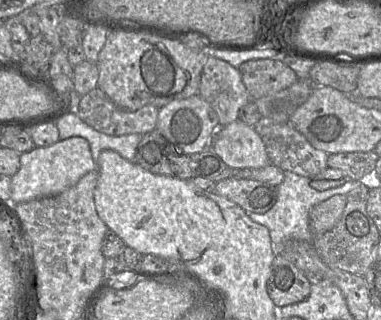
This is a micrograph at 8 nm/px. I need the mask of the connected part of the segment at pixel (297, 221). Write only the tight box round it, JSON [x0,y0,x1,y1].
[247,171,354,247]

